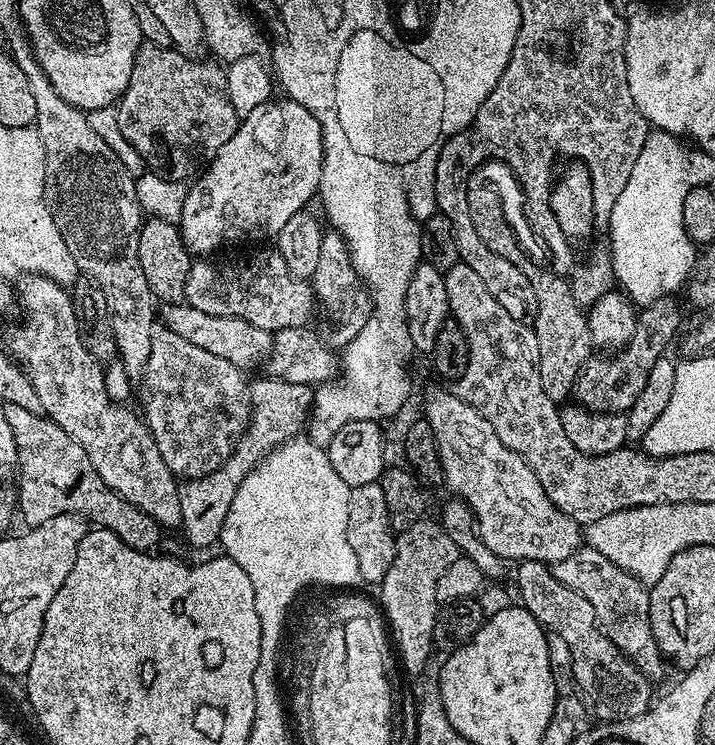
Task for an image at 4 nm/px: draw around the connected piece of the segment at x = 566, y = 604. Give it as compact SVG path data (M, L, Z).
M522 560L515 568L515 591L519 603L527 612L534 614L534 618L551 635L564 639L566 646L570 646L576 686L590 705L595 719L597 716L600 722L627 722L648 711L654 703L653 685L628 657L622 655L618 646L614 646L614 642L610 642L610 638L601 632L594 606L590 606L590 602L586 602L578 590L562 586L562 582L554 578L551 567L540 560Z

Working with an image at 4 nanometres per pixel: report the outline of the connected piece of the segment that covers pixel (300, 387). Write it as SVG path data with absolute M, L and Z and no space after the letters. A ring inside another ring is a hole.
M275 378L263 379L251 381L252 419L248 422L248 429L240 435L230 458L226 458L226 462L222 462L218 470L199 476L196 480L184 480L180 484L182 536L193 549L208 548L219 541L226 514L230 514L230 502L234 502L234 494L238 494L242 478L246 478L246 474L254 470L256 463L268 452L273 452L278 445L299 437L305 431L308 414L314 403L313 385Z

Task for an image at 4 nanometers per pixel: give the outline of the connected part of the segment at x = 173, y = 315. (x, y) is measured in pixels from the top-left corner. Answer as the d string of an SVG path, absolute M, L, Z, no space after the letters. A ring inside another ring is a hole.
M187 302L167 305L162 312L162 324L163 327L174 330L174 334L186 338L186 342L194 342L194 346L202 346L202 350L210 350L210 354L226 358L226 362L241 370L249 370L248 368L254 367L259 360L261 363L272 349L273 333L262 330L242 318L230 318L194 310Z

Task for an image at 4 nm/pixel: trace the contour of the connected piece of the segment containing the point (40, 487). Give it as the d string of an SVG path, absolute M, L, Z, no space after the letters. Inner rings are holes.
M4 404L6 422L10 422L10 434L14 434L16 464L20 468L18 483L18 512L24 515L25 525L35 526L58 514L73 512L93 525L108 528L126 546L137 552L152 552L159 542L162 529L150 514L138 510L126 498L122 498L94 470L86 450L78 446L53 420L41 413L25 410L23 406Z

